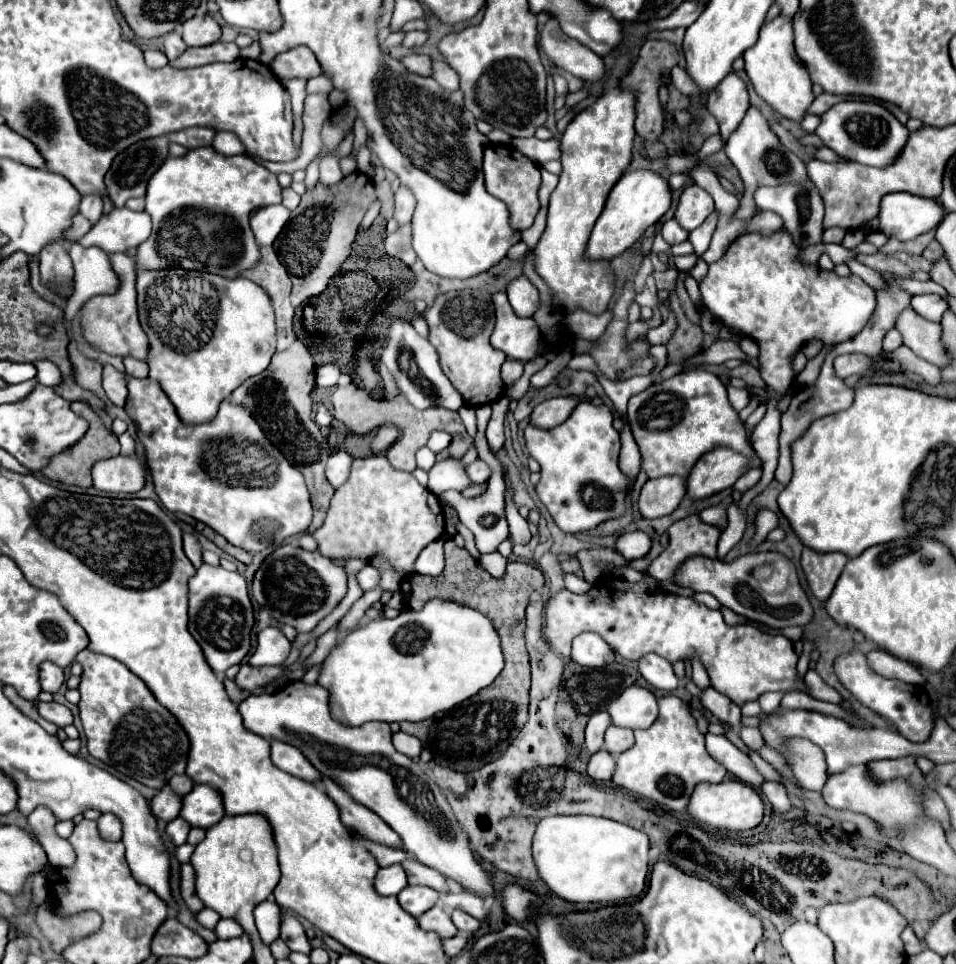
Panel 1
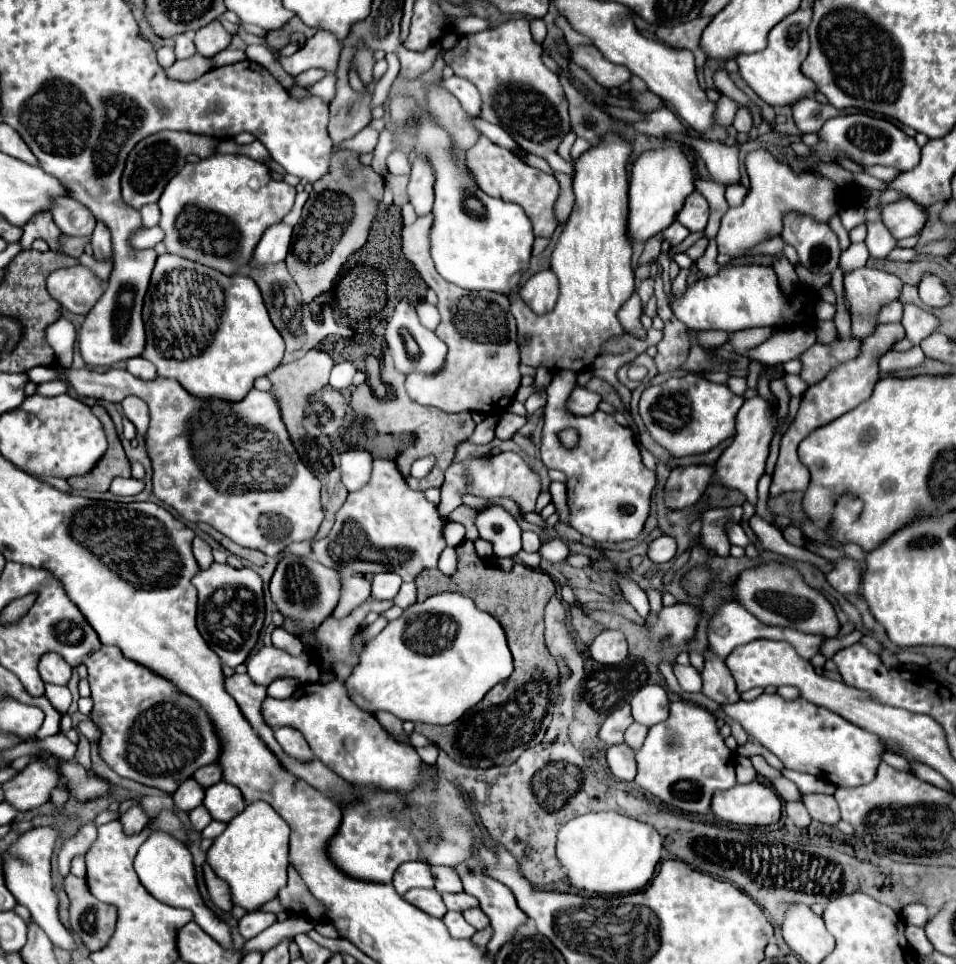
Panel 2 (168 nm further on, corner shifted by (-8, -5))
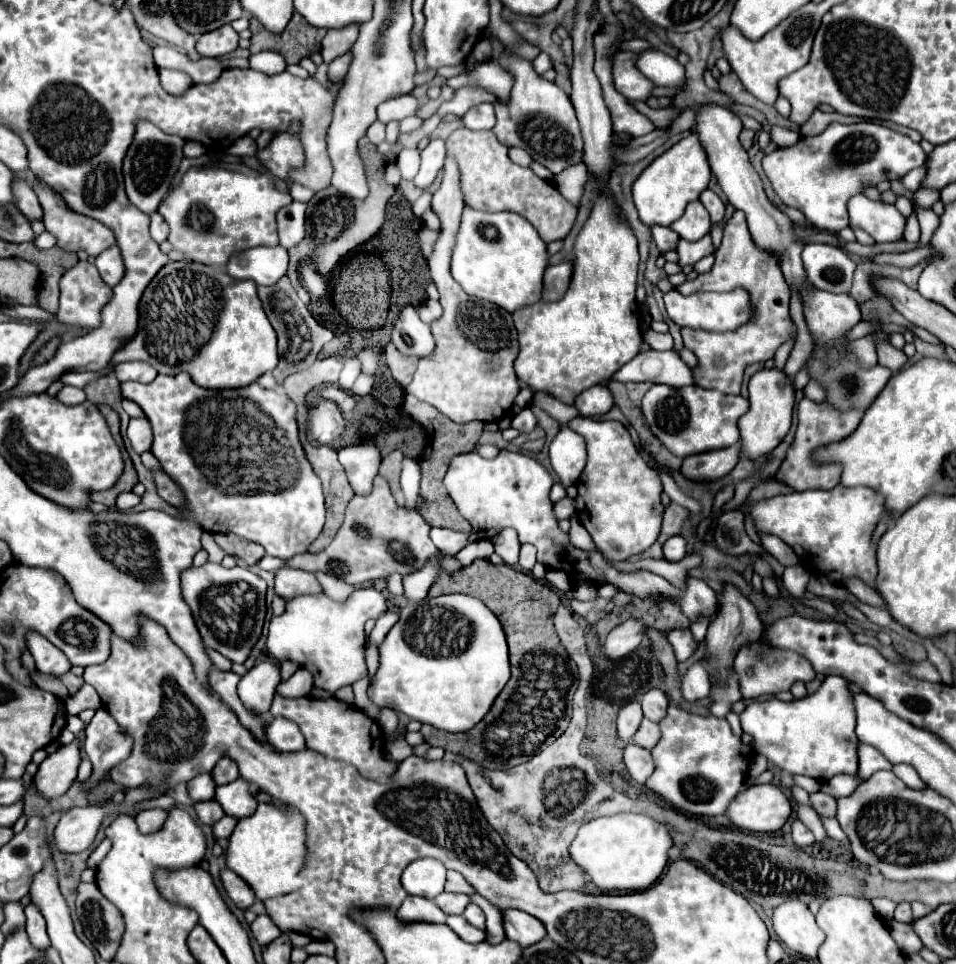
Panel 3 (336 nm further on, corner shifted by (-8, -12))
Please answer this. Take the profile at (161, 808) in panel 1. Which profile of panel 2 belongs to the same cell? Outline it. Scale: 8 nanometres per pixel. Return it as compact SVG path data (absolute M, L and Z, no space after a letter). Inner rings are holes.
M189 777L189 781L183 781L179 785L177 793L173 793L175 807L177 809L183 809L183 811L191 811L197 805L201 805L203 803L203 797L205 797L205 789L193 777Z

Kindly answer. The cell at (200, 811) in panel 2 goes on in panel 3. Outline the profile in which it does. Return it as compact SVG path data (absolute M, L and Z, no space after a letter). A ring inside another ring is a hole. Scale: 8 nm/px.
M207 800L207 802L199 802L195 804L195 812L197 812L197 818L201 824L215 824L217 820L221 820L225 816L223 808L215 802L215 800Z

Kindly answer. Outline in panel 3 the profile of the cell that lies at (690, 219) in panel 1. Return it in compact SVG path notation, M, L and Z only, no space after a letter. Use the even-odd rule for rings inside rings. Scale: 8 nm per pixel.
M695 200L685 208L685 214L671 224L671 228L681 238L685 238L689 242L695 242L695 240L703 238L711 230L709 212L705 210L705 206L699 200Z

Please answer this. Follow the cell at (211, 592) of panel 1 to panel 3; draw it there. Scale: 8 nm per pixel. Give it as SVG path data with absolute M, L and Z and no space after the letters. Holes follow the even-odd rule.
M207 562L201 568L193 566L185 570L181 574L181 588L185 602L193 610L203 644L217 650L231 662L243 664L261 636L265 620L265 580L241 566L223 568L221 564Z

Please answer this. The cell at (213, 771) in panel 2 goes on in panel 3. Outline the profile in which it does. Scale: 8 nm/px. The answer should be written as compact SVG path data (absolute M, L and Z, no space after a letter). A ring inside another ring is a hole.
M221 758L221 760L215 764L215 768L211 770L211 776L213 776L213 780L215 780L217 786L229 784L229 782L233 782L233 780L239 778L237 764L235 764L233 760L229 760L229 758Z

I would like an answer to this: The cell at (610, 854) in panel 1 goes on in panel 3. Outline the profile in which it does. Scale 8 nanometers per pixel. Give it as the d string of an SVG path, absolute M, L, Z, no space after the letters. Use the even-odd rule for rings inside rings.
M615 814L583 824L569 846L569 856L599 890L637 892L649 888L661 876L669 848L671 838L663 824L643 814Z

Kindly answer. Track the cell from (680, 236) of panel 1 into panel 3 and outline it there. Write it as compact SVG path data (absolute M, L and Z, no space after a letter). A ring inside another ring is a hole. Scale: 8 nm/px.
M653 226L651 234L653 234L653 240L655 240L659 252L669 252L669 250L677 248L679 234L675 230L671 230L669 226Z

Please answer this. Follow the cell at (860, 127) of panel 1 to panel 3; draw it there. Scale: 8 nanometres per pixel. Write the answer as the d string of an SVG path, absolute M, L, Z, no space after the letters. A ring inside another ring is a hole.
M873 122L829 124L825 132L801 138L791 148L777 148L763 158L763 170L769 176L783 204L797 208L819 230L835 230L849 226L847 200L859 194L865 184L881 180L897 180L909 170L925 164L927 154L909 136Z

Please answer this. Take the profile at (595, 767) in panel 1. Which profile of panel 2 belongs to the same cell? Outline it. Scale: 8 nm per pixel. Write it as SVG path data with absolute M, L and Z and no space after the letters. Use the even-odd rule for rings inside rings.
M613 745L607 751L607 761L609 761L609 769L615 777L623 779L623 781L633 781L637 775L637 761L635 761L635 751L625 745Z

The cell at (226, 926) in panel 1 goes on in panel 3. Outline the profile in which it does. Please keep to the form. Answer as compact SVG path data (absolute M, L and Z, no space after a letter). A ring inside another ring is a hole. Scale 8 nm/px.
M257 916L255 922L251 924L251 934L261 946L267 946L281 936L281 930L275 926L275 922L269 916Z

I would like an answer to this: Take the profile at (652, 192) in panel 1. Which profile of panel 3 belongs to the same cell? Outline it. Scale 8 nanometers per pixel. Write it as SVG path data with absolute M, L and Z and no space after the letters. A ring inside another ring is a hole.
M695 134L681 138L667 152L657 156L633 182L633 202L639 212L639 220L651 228L655 224L671 226L685 210L685 206L699 198L699 194L707 188L711 178L711 168L705 152Z

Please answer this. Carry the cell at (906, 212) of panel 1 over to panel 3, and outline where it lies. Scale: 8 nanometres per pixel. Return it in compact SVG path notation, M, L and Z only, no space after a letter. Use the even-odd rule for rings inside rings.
M863 194L853 196L847 202L849 226L859 226L875 238L875 242L897 242L905 234L907 218L893 206L873 202Z

